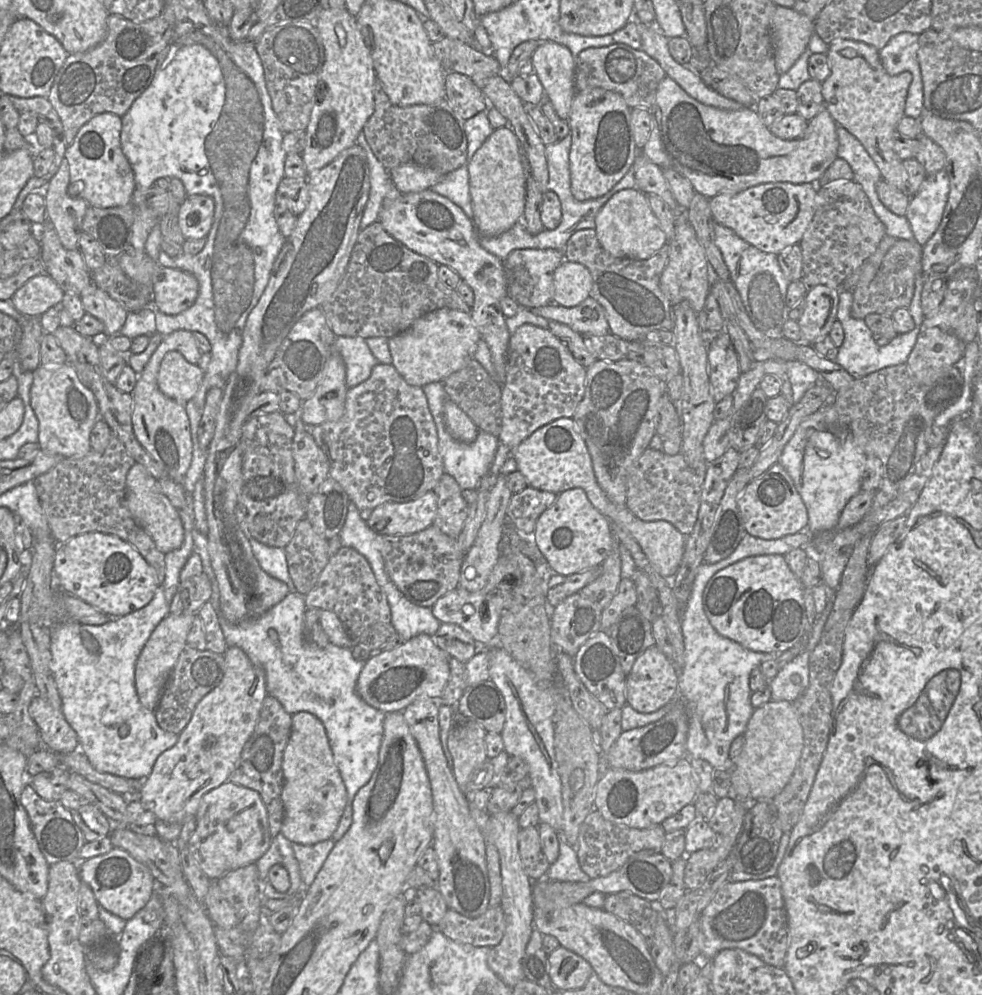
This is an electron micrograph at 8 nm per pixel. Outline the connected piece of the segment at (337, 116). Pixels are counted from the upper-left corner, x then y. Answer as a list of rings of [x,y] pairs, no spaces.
[[[330,7],[316,20],[307,22],[316,26],[326,54],[320,74],[321,95],[312,109],[305,130],[305,148],[301,153],[310,174],[332,162],[344,149],[357,144],[357,137],[374,112],[377,78],[370,50],[355,18],[346,9]]]

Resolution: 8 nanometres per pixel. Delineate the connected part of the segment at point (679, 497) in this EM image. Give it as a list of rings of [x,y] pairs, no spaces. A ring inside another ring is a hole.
[[[648,448],[629,468],[625,506],[643,521],[669,522],[687,536],[697,521],[704,477],[689,467],[683,454],[668,455]]]

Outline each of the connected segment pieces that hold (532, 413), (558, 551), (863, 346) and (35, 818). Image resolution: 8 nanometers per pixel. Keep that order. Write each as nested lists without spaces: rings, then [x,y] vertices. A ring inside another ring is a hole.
[[[525,324],[511,334],[501,393],[502,428],[498,436],[500,443],[510,449],[511,456],[512,451],[538,428],[559,418],[572,418],[585,393],[586,369],[575,361],[567,346],[548,329]]]
[[[581,488],[558,494],[555,503],[538,518],[533,534],[525,536],[535,543],[550,569],[559,575],[599,567],[612,551],[615,541],[611,521],[591,504]]]
[[[840,290],[837,321],[843,326],[844,340],[839,347],[835,362],[855,378],[866,376],[885,367],[906,363],[916,343],[919,327],[915,327],[912,331],[899,334],[885,346],[879,346],[875,343],[873,332],[868,328],[865,321],[863,319],[856,319],[851,315],[852,304],[852,291]]]
[[[27,783],[21,792],[21,803],[27,811],[30,825],[39,848],[49,865],[57,862],[78,862],[81,848],[86,843],[80,827],[75,823],[73,814],[59,800],[47,801],[41,798],[34,788]]]

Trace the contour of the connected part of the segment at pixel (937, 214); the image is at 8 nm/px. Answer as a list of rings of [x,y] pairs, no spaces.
[[[945,170],[927,175],[918,192],[910,195],[905,217],[913,239],[924,245],[935,233],[941,221],[949,194],[949,177]]]

